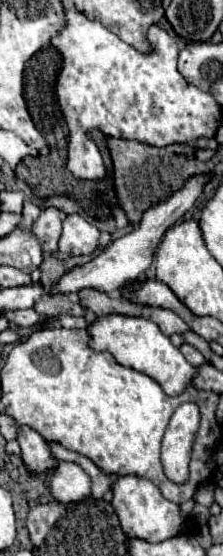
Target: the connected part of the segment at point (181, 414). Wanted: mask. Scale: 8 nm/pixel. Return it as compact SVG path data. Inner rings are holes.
M186 402L176 408L162 440L164 474L178 484L188 480L188 464L196 432L200 428L200 410L194 402Z

